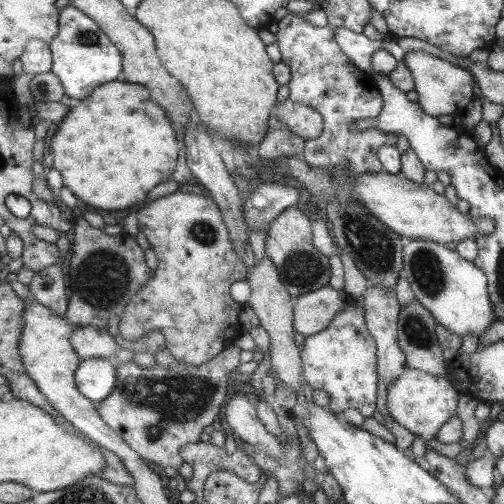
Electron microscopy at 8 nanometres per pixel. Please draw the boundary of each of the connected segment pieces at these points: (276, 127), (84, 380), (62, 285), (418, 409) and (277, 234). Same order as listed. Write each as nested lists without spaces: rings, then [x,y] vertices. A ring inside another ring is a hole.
[[[273,115],[269,120],[266,136],[258,144],[257,154],[259,158],[280,159],[291,155],[301,156],[305,142]]]
[[[114,358],[83,359],[76,372],[76,381],[81,394],[102,403],[117,385],[117,362]]]
[[[51,265],[36,272],[30,284],[34,299],[43,306],[51,307],[55,314],[59,314],[59,318],[66,318],[70,301],[70,297],[67,296],[68,289],[61,265]]]
[[[407,366],[386,386],[385,412],[407,432],[423,440],[436,438],[437,431],[455,415],[457,392],[444,375],[432,375]]]
[[[293,207],[284,208],[269,224],[264,240],[264,256],[276,267],[292,297],[298,297],[328,284],[328,258],[311,246],[311,226],[307,216]]]

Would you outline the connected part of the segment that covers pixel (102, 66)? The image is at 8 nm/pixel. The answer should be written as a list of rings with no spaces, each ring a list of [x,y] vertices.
[[[69,4],[62,9],[59,35],[50,43],[54,54],[52,72],[63,83],[67,97],[73,102],[88,98],[95,88],[117,81],[123,73],[124,57],[91,15]]]

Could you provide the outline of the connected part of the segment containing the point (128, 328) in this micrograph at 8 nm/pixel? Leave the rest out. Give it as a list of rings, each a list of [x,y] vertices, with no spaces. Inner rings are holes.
[[[175,191],[161,196],[134,214],[137,228],[153,250],[157,259],[155,274],[145,286],[131,297],[121,318],[120,331],[125,340],[139,340],[152,330],[158,330],[166,339],[166,348],[177,361],[193,366],[217,357],[223,349],[234,344],[241,332],[237,319],[239,305],[229,298],[229,286],[237,280],[245,280],[248,272],[235,251],[228,233],[221,207],[209,196],[191,196],[191,193]]]

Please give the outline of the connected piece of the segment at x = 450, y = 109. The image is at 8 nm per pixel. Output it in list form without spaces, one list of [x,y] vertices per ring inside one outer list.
[[[407,52],[402,62],[409,69],[413,78],[414,91],[417,93],[417,104],[421,111],[433,118],[443,115],[459,114],[474,97],[470,73],[458,65],[434,58],[427,52]]]

